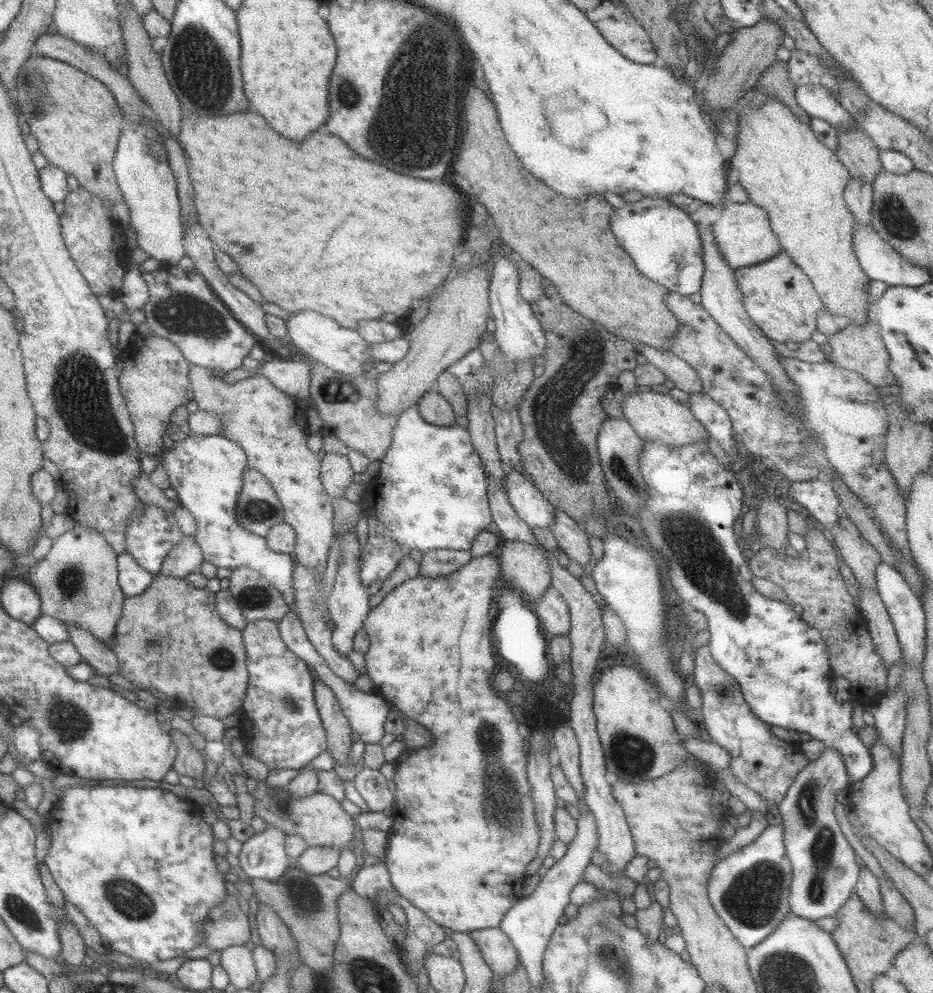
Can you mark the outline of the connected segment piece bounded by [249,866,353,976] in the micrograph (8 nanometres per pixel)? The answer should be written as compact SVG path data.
M290 866L278 880L249 877L249 884L253 887L257 899L274 908L289 928L303 964L309 966L316 976L326 974L331 969L335 944L340 936L338 898L345 890L352 890L351 883L340 880L340 877L330 877L326 873L308 874L301 868Z

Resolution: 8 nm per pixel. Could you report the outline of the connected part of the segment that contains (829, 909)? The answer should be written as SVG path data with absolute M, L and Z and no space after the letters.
M826 747L818 760L809 762L802 772L798 773L777 806L779 815L782 817L781 825L784 827L785 849L793 866L789 903L791 912L800 918L815 921L819 918L834 916L835 912L844 906L852 892L856 891L861 866L856 863L856 853L844 837L834 815L837 791L842 788L850 789L850 786L844 757L836 749Z

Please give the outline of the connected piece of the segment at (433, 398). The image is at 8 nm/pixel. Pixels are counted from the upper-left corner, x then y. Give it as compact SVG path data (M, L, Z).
M436 387L425 392L417 404L420 416L430 424L441 427L456 425L456 414L451 404L437 391Z

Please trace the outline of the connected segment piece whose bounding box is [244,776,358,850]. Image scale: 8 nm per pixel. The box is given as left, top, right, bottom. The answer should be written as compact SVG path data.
M249 777L245 781L245 790L255 798L254 814L260 816L266 824L281 828L287 835L301 836L308 847L331 846L338 850L348 848L356 832L358 823L333 796L316 792L312 796L296 798L285 787L270 787L266 780L256 780Z

